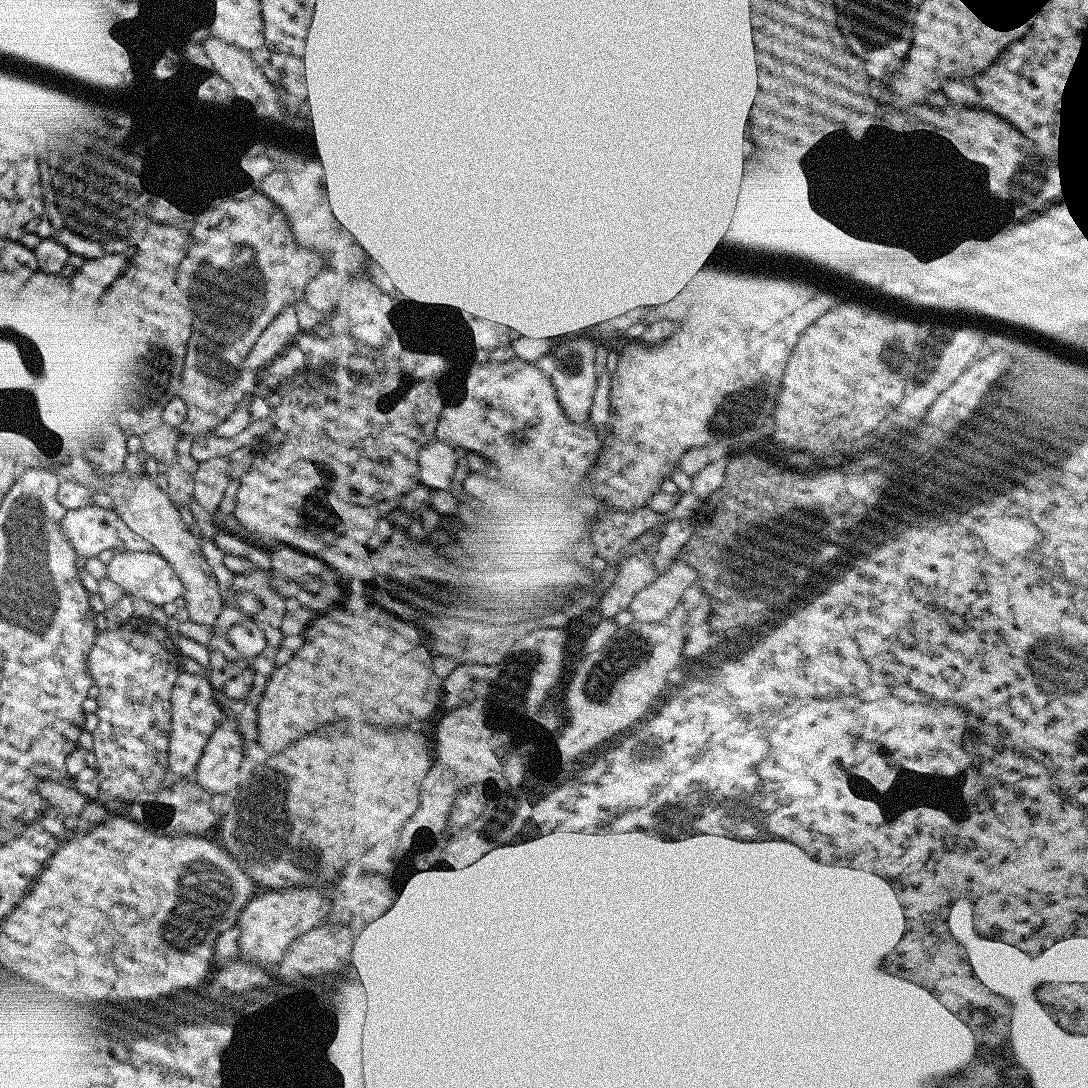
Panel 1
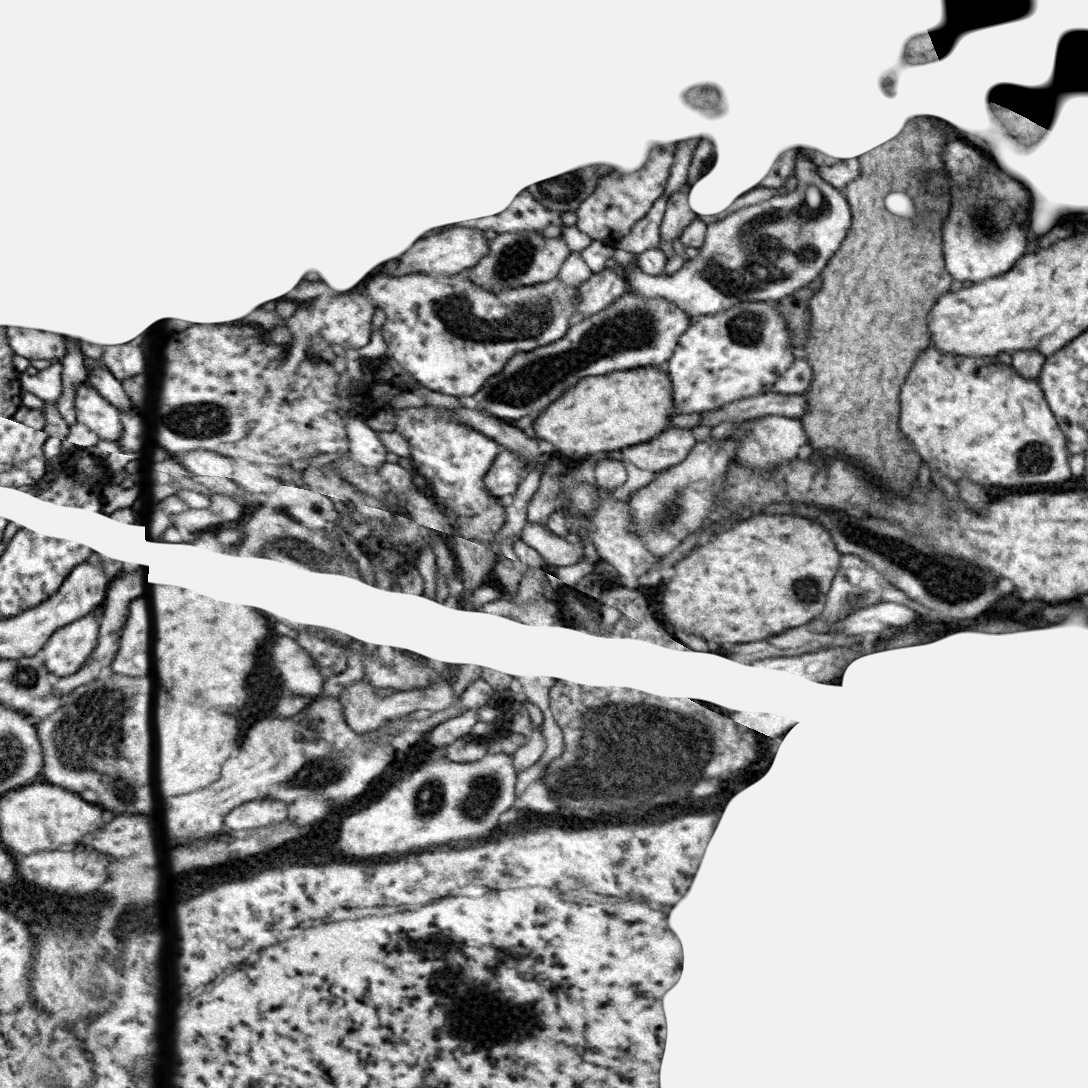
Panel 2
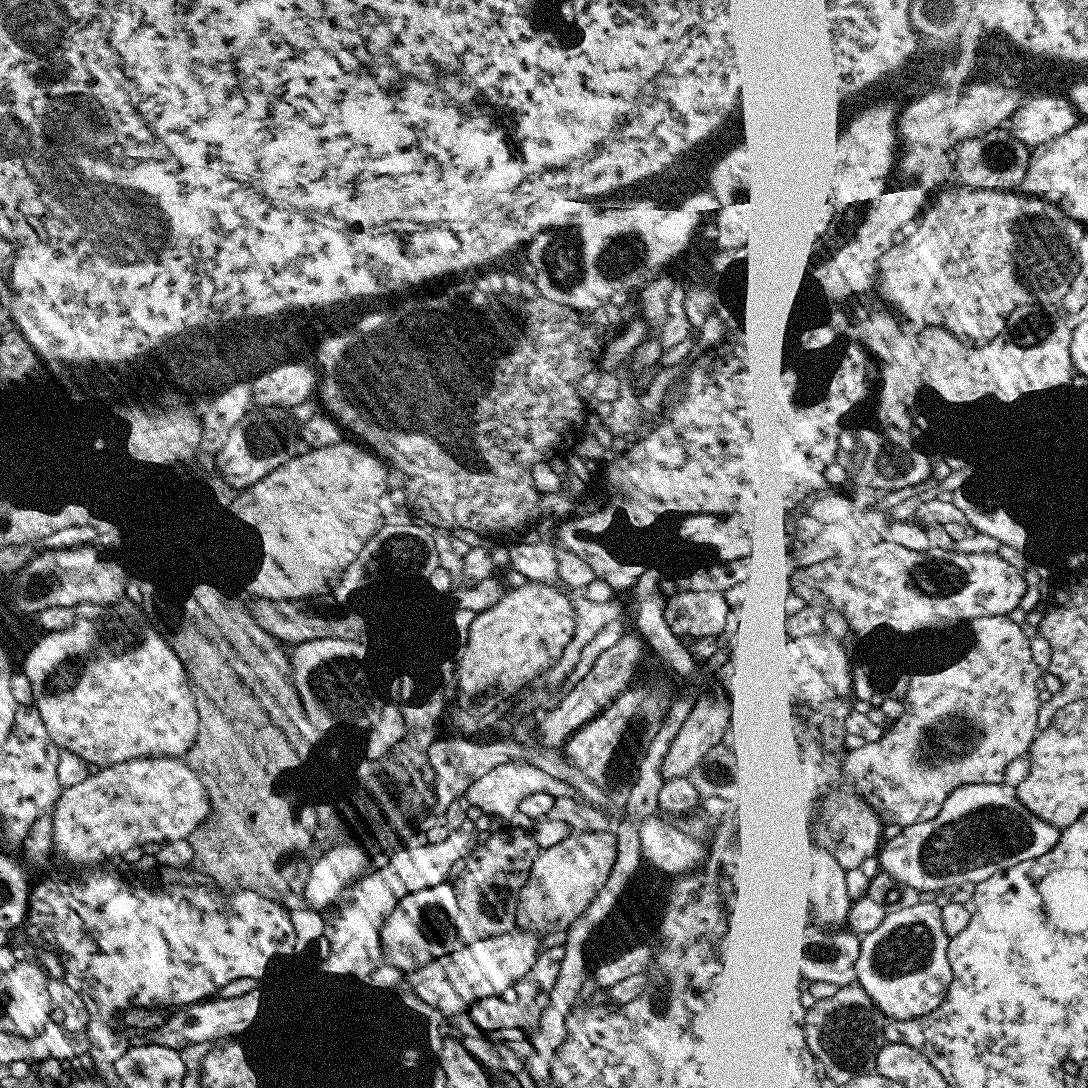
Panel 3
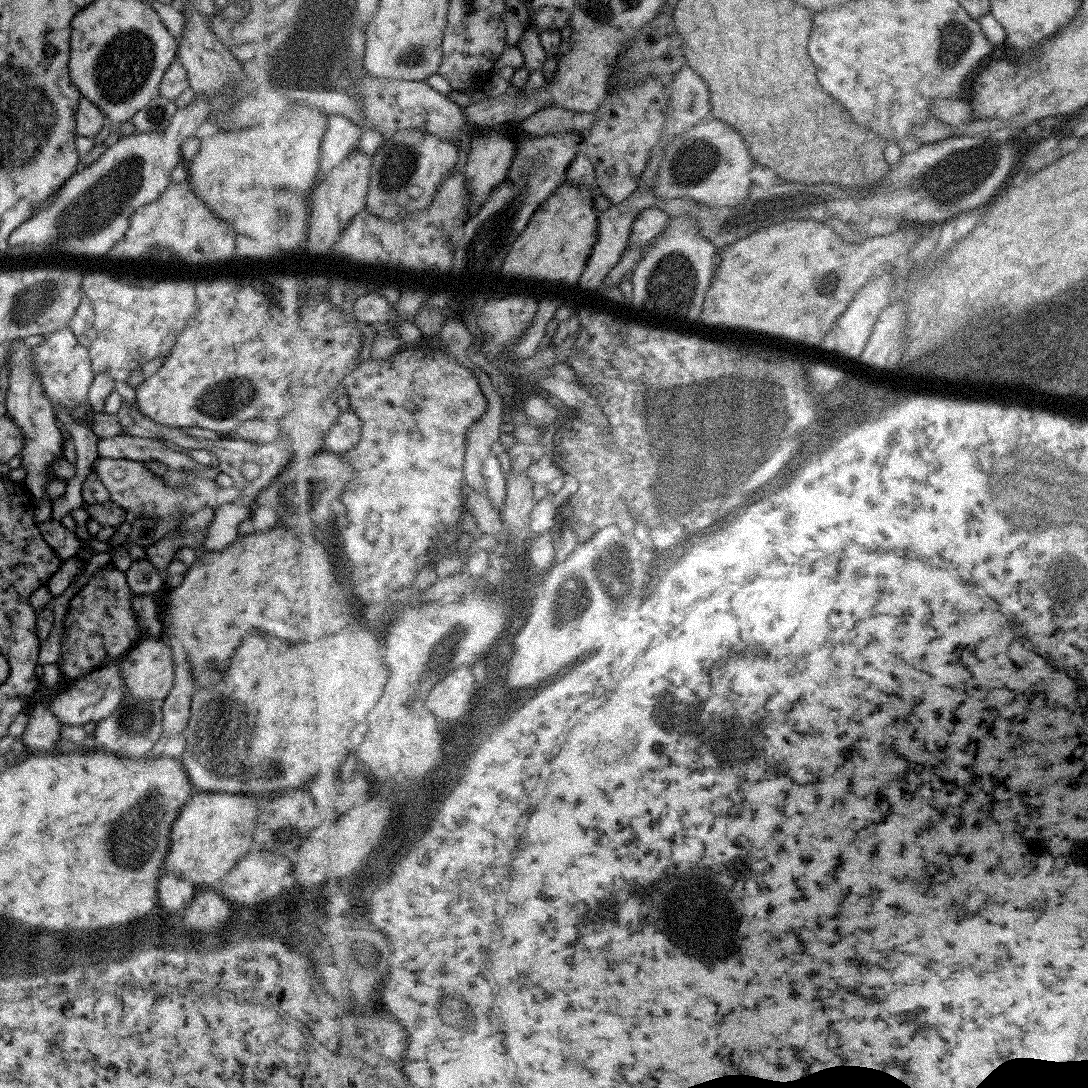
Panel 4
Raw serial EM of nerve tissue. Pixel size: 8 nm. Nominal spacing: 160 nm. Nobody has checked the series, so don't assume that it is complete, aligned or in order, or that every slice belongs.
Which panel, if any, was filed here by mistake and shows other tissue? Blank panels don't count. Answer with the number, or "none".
none

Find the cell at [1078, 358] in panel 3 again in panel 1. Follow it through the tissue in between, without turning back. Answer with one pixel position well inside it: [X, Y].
[217, 771]

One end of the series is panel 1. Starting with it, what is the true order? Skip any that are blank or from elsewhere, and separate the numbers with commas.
1, 2, 4, 3

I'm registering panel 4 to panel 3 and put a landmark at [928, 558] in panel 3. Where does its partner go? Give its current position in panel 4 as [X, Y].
[223, 418]

